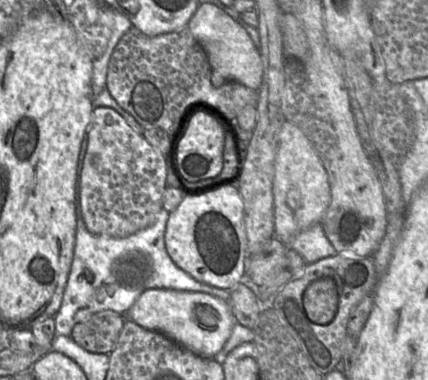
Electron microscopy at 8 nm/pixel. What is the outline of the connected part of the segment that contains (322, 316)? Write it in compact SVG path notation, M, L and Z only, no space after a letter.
M323 277L310 283L303 295L303 306L312 322L319 325L332 322L339 307L339 293L335 280Z

